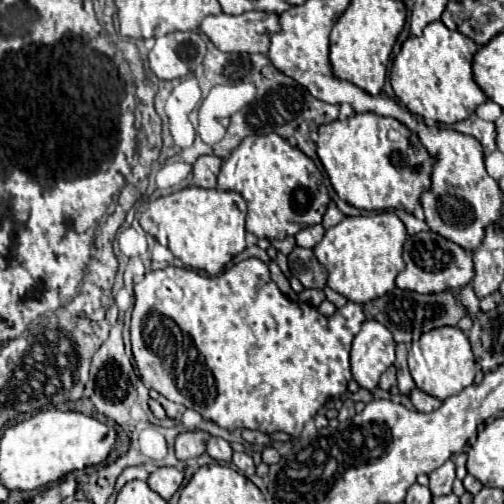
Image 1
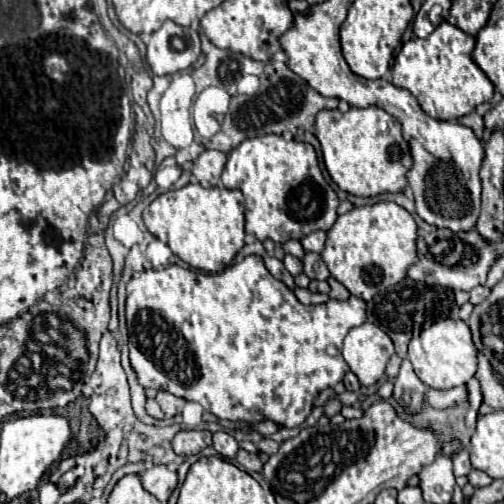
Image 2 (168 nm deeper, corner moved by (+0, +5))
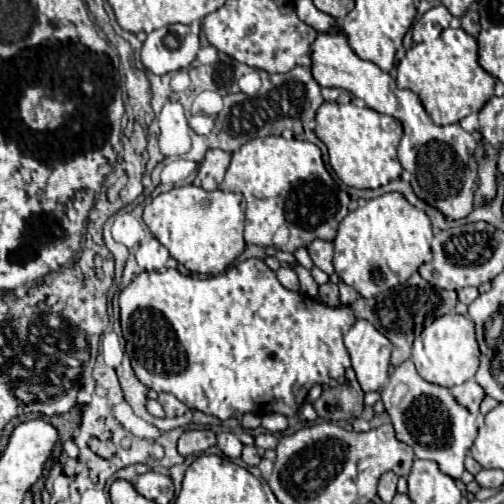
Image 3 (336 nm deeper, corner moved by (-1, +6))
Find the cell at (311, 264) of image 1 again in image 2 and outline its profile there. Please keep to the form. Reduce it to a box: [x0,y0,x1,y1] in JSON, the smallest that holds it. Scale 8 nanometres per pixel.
[301,252,329,280]

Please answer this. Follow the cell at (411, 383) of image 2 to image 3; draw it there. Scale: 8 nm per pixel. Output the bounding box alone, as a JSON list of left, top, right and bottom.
[382,361,476,479]

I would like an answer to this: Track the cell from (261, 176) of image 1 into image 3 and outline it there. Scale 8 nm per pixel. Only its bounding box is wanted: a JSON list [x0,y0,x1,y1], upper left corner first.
[220,137,350,253]

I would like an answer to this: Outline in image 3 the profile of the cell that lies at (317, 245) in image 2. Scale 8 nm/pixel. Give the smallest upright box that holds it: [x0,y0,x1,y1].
[308,239,334,275]

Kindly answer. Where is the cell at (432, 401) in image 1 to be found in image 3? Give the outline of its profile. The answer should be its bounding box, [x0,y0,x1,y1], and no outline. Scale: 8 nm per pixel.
[450,379,486,415]

